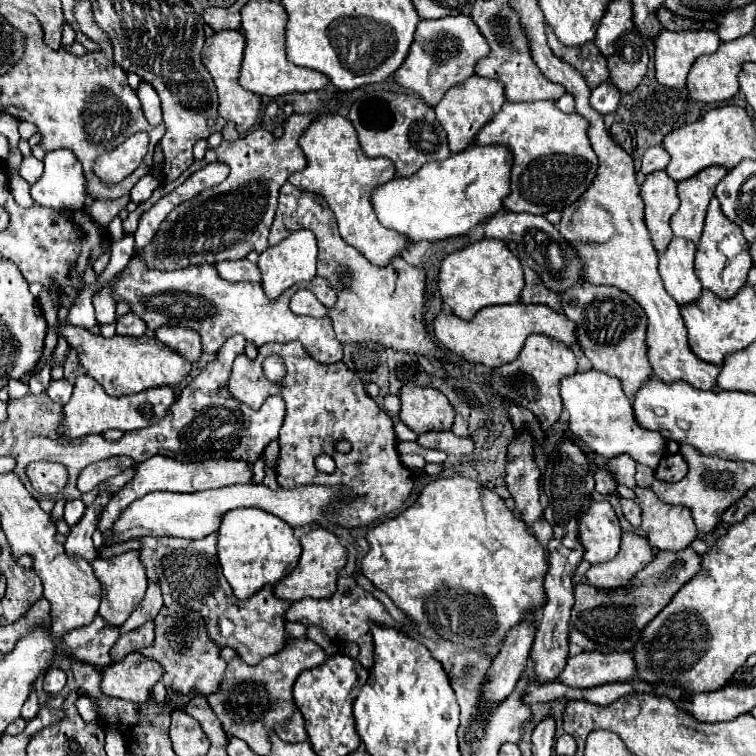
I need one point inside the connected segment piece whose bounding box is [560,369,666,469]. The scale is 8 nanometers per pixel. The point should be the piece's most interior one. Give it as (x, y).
(601, 417)

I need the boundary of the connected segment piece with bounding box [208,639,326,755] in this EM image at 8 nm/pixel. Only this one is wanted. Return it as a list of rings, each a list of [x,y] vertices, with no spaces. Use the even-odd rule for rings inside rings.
[[[288,639],[282,651],[262,659],[262,663],[256,667],[246,665],[242,659],[230,661],[226,669],[226,677],[220,685],[220,693],[208,697],[208,703],[222,721],[226,733],[244,739],[254,753],[268,755],[270,731],[286,727],[288,721],[292,721],[294,743],[308,739],[302,713],[296,709],[292,699],[292,685],[304,669],[312,669],[316,665],[322,665],[324,661],[326,661],[326,653],[318,643],[310,639]]]

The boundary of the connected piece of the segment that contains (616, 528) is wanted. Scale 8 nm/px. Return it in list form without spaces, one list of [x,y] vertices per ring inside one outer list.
[[[594,501],[588,507],[588,511],[584,511],[578,519],[578,541],[584,547],[584,561],[588,561],[588,563],[610,561],[620,549],[620,535],[622,535],[620,521],[608,501],[600,501],[600,503]]]

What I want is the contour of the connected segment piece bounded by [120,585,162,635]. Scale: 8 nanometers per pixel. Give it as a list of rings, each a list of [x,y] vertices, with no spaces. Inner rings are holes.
[[[148,585],[148,591],[146,591],[144,601],[134,609],[132,617],[120,627],[120,635],[128,633],[132,629],[138,629],[146,621],[152,621],[158,615],[160,609],[162,609],[162,593],[160,593],[158,585]]]

